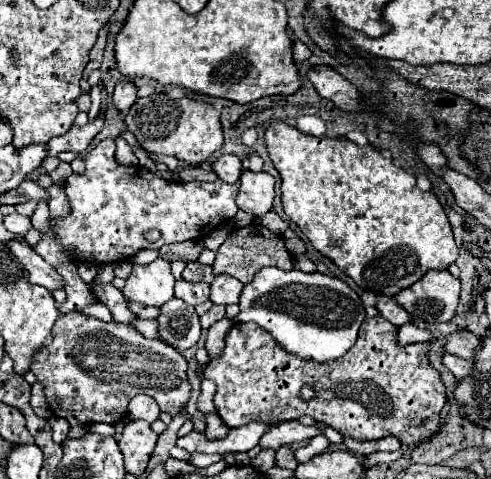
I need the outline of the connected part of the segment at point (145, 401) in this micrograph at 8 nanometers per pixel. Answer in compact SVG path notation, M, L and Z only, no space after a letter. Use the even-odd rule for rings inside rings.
M137 395L127 409L127 417L129 419L143 419L153 423L159 417L159 407L157 401L153 401L153 397L149 395Z

